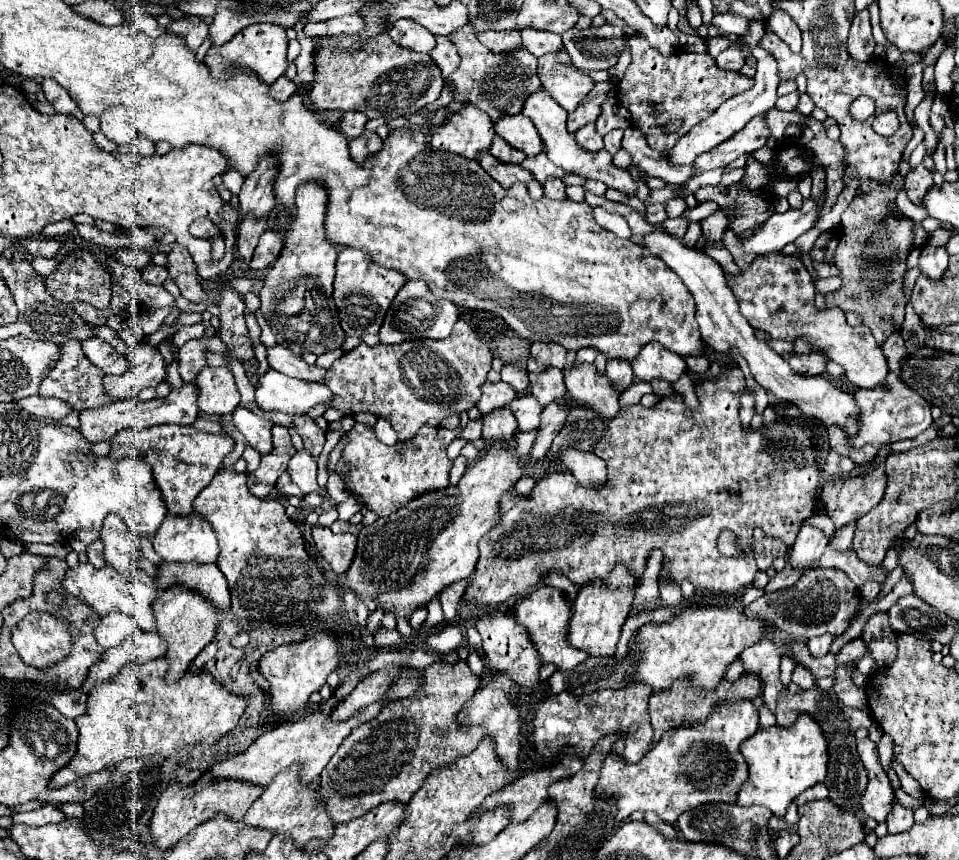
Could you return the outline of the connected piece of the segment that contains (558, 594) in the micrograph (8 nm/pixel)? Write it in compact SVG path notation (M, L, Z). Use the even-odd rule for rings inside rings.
M542 586L538 588L534 594L526 596L524 600L516 602L510 610L510 616L526 628L542 664L554 664L556 670L560 672L568 672L572 670L576 664L584 662L586 656L582 656L582 652L574 652L574 648L566 648L566 624L570 620L570 604L564 598L562 590L550 588L550 586Z

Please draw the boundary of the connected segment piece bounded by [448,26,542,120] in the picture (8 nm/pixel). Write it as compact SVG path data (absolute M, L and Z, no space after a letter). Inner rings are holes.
M472 26L458 28L448 38L450 42L454 42L462 58L458 72L448 78L448 82L454 82L456 86L456 100L470 98L470 102L478 110L486 112L492 120L498 120L498 116L504 114L518 114L522 110L522 100L530 92L542 90L536 76L536 56L526 52L526 48L516 48L508 54L494 54L476 38Z

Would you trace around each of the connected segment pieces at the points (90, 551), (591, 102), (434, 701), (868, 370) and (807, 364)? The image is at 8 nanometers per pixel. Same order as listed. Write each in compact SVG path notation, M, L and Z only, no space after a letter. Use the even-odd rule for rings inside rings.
M100 538L86 546L86 554L88 554L88 560L90 560L90 564L92 564L92 566L96 566L96 568L104 568L104 566L106 566L106 558L104 558L104 544L102 544L102 540L100 540Z
M596 82L592 92L586 96L586 100L582 100L582 104L578 104L578 108L568 114L568 130L574 134L578 128L594 122L600 114L600 106L606 100L606 94L610 90L610 82Z
M434 662L420 670L424 684L416 690L416 694L400 700L388 700L392 678L400 676L400 672L402 668L396 664L372 672L366 680L358 682L358 686L330 714L334 722L340 722L346 720L348 714L358 712L362 704L384 704L382 712L374 720L352 730L320 774L318 800L324 804L334 826L346 824L382 802L400 802L406 806L432 770L452 766L458 758L474 752L482 740L482 732L466 732L466 728L458 728L454 724L454 716L480 686L480 678L472 674L466 662ZM434 728L446 728L450 736L446 736L446 740L434 740Z
M782 252L756 256L756 260L738 278L728 278L728 286L738 298L742 316L752 328L768 332L772 338L794 342L804 336L814 350L826 350L826 354L844 368L844 374L854 386L872 388L882 386L888 376L886 358L880 352L872 332L866 326L850 326L840 308L816 310L814 284L810 272L796 256L784 256Z
M810 352L810 354L790 354L784 356L790 364L790 368L800 374L800 376L814 376L814 374L822 374L826 370L826 358L820 356L818 352Z

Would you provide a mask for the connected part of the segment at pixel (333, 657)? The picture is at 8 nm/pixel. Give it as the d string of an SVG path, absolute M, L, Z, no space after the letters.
M316 632L314 636L296 642L280 646L260 660L260 674L268 680L270 688L264 690L268 696L268 710L270 714L282 714L282 712L298 712L306 706L312 692L318 692L324 684L328 674L338 666L338 644L334 634L330 632Z

